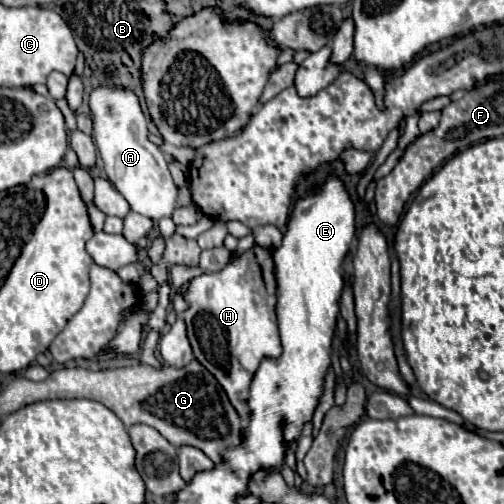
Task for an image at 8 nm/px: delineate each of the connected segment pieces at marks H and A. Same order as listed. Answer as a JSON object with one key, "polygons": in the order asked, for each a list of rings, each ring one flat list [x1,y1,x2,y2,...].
{"polygons":[[[254,246,242,258,228,262,226,268,214,274,192,278,188,294,184,294,190,308,184,314,188,326,188,340,194,358,216,376,228,394,228,400,246,422,250,418,250,384,258,364,264,358,278,358,282,344,278,340,278,320,274,316,276,280,272,252]],[[100,86,90,94,90,110,94,116,94,138,104,160,108,180,128,200,130,208,152,220,172,216,176,208,178,188,168,172,168,162,160,148,148,140,146,118,140,102,130,90]]]}

